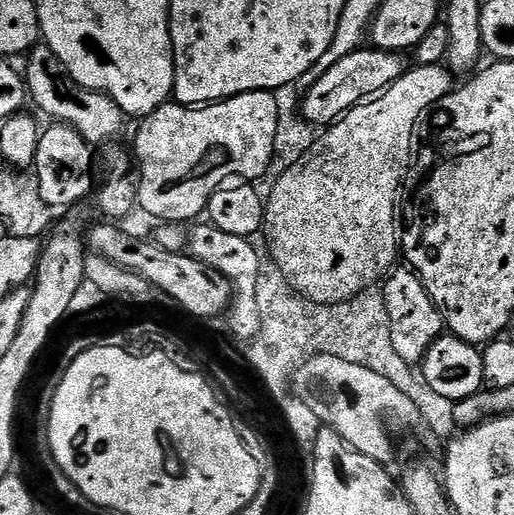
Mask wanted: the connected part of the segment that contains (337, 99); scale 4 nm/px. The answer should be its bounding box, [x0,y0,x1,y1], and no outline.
[301,48,409,128]

